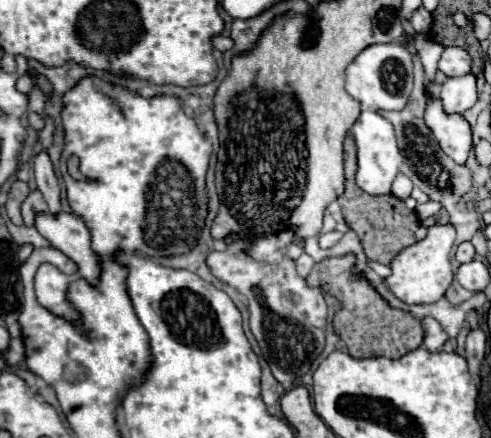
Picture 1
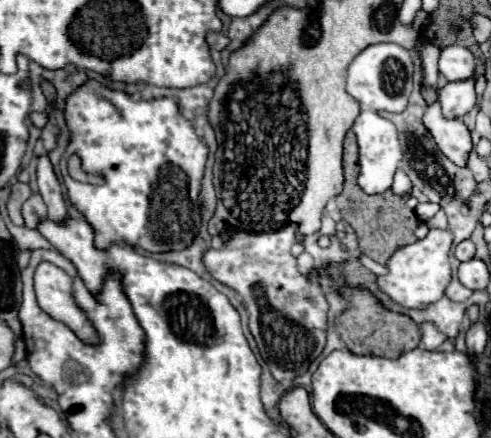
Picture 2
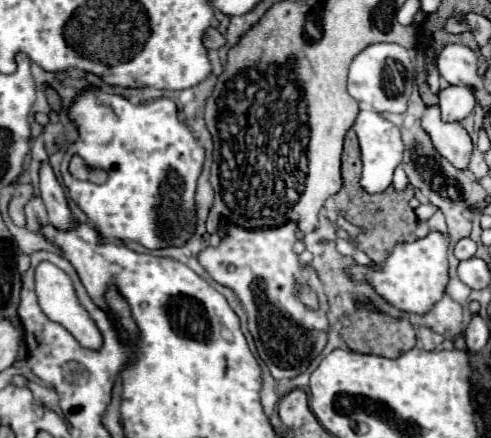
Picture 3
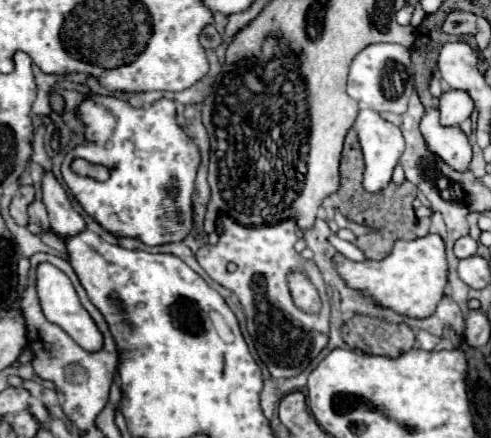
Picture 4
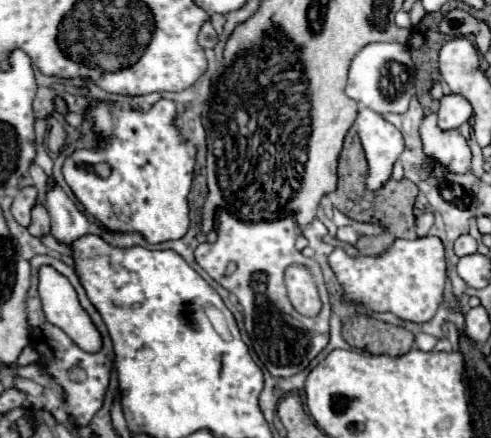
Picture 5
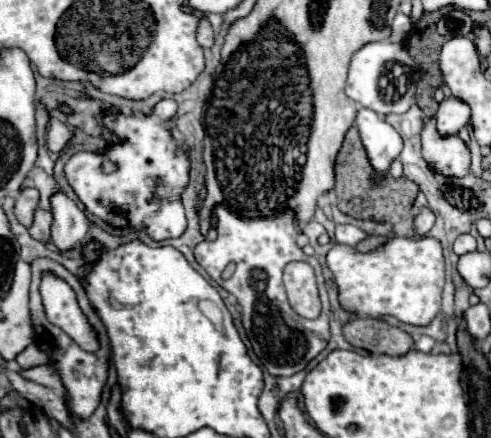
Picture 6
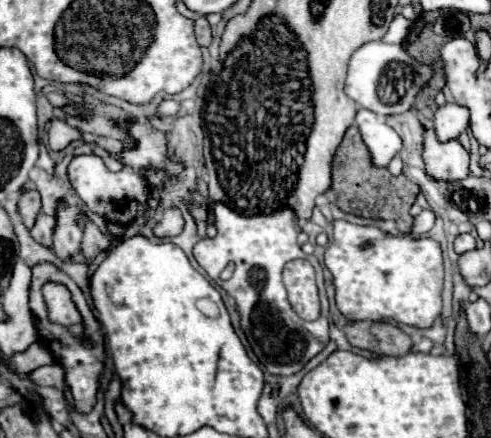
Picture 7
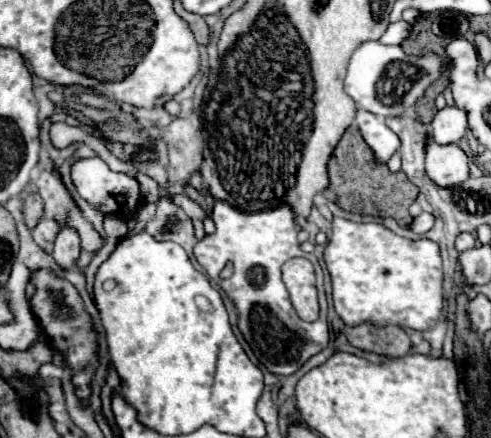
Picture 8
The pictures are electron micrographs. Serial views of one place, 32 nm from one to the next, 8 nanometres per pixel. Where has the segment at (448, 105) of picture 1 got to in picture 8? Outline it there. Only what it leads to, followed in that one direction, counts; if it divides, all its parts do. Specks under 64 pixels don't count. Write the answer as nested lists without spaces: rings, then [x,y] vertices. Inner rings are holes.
[[[446,106],[444,110],[438,110],[438,114],[432,120],[432,140],[436,144],[458,144],[468,130],[468,120],[464,112],[456,106]]]

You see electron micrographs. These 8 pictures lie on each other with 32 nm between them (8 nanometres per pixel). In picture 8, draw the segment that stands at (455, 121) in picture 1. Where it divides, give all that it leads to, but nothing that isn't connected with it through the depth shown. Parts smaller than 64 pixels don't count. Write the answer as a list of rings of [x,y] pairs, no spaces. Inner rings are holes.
[[[428,144],[426,148],[426,174],[442,188],[454,188],[468,180],[468,156],[460,146]]]

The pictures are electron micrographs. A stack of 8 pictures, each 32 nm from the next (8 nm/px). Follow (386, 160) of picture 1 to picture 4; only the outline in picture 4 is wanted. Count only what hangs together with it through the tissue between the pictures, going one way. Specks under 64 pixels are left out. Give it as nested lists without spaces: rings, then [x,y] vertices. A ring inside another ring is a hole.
[[[360,110],[356,122],[354,122],[354,130],[360,138],[362,144],[362,152],[364,152],[364,162],[366,162],[366,170],[364,170],[364,188],[368,192],[378,192],[382,188],[388,186],[388,182],[392,180],[392,170],[398,164],[402,152],[404,152],[404,138],[402,132],[390,124],[388,120],[384,120],[378,112],[374,110]]]

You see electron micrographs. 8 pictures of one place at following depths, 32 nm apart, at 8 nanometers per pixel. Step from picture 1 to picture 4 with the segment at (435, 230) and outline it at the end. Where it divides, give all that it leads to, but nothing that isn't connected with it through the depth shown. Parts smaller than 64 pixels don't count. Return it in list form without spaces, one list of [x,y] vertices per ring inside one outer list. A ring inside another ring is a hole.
[[[428,234],[424,238],[406,242],[406,248],[402,248],[402,242],[396,242],[392,252],[384,260],[376,260],[376,262],[372,262],[370,258],[366,258],[364,262],[354,262],[342,256],[340,252],[336,252],[334,264],[348,288],[362,290],[378,306],[390,308],[396,314],[402,314],[408,318],[432,316],[438,302],[444,296],[444,286],[448,282],[444,240],[438,234]]]

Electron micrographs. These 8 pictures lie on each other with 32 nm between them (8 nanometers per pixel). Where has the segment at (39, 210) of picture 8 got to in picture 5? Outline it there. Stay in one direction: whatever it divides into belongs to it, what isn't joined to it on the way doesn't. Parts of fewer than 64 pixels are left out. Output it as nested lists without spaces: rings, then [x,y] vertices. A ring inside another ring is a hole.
[[[28,186],[28,188],[22,188],[18,192],[18,196],[14,198],[14,204],[12,204],[12,214],[14,218],[18,220],[18,224],[22,226],[30,226],[30,210],[36,206],[36,198],[38,198],[38,190]]]

